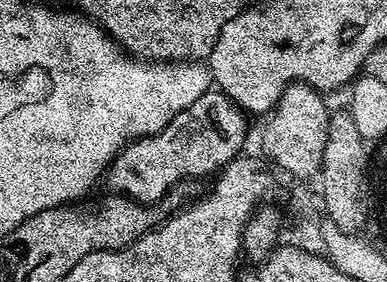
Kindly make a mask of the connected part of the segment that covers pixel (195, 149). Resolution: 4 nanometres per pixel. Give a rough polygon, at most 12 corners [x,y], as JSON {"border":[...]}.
{"border":[[218,88],[107,166],[112,194],[155,203],[244,152]]}

